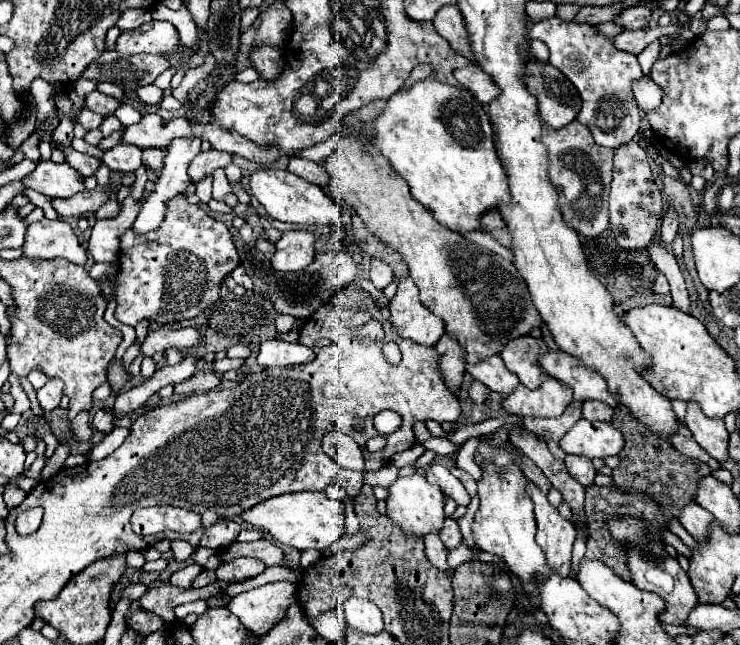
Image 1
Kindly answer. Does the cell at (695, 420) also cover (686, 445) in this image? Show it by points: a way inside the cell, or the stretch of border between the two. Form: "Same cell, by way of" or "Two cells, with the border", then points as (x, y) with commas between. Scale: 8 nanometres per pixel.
Two cells, with the border (683, 424), (692, 432), (696, 443), (710, 457), (713, 457), (721, 464)

